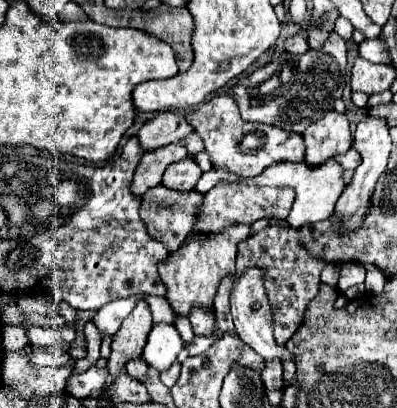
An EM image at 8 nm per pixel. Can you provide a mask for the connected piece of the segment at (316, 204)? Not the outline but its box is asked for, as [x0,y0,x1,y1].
[256,158,344,228]

